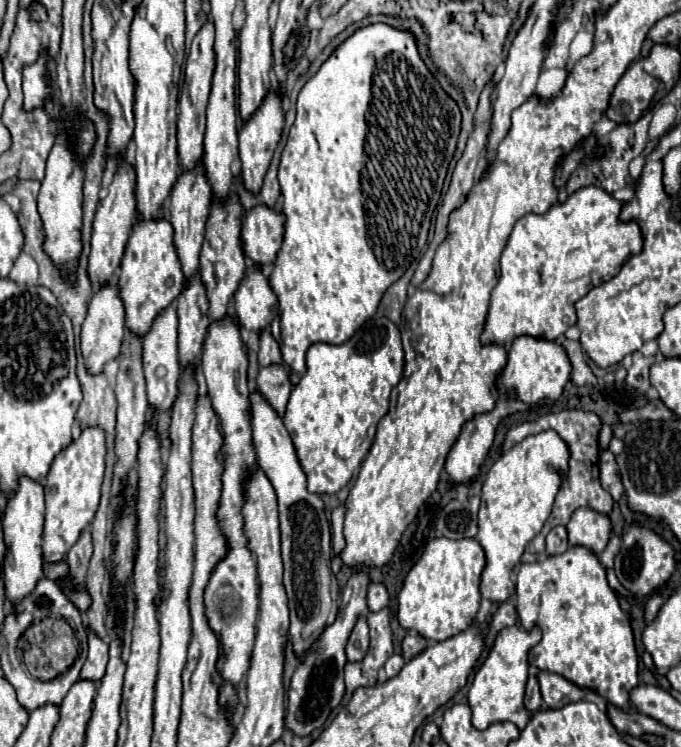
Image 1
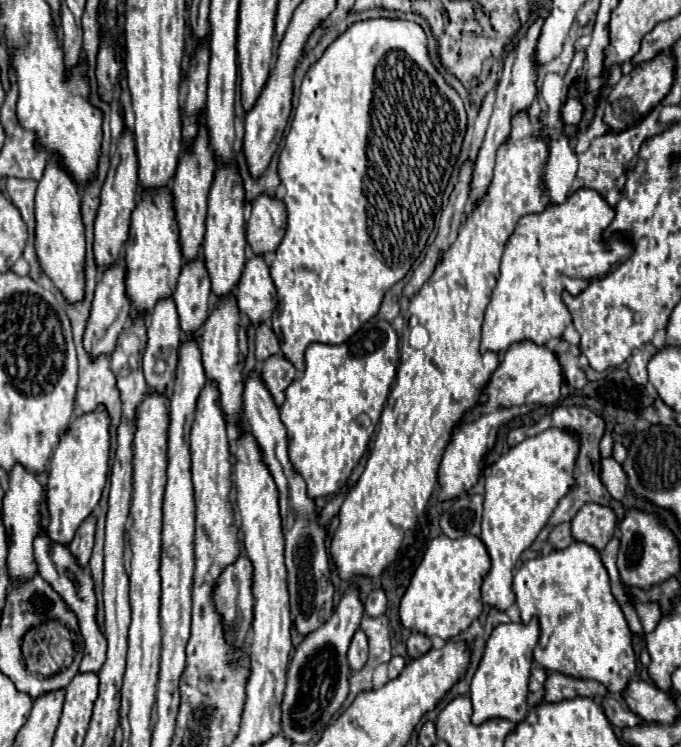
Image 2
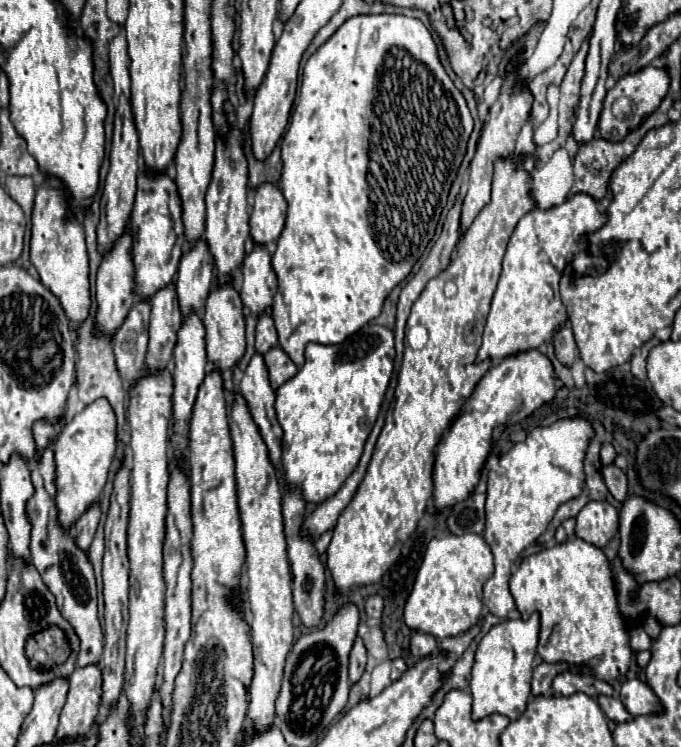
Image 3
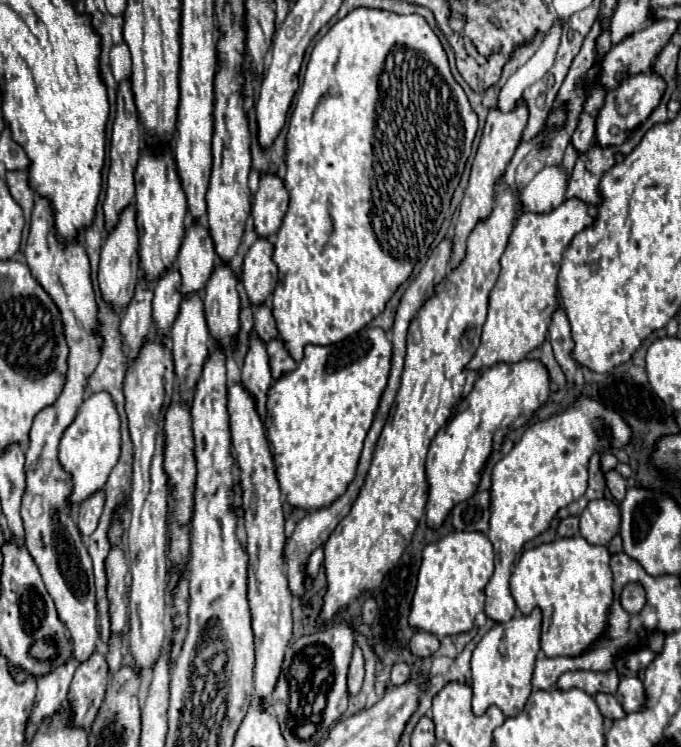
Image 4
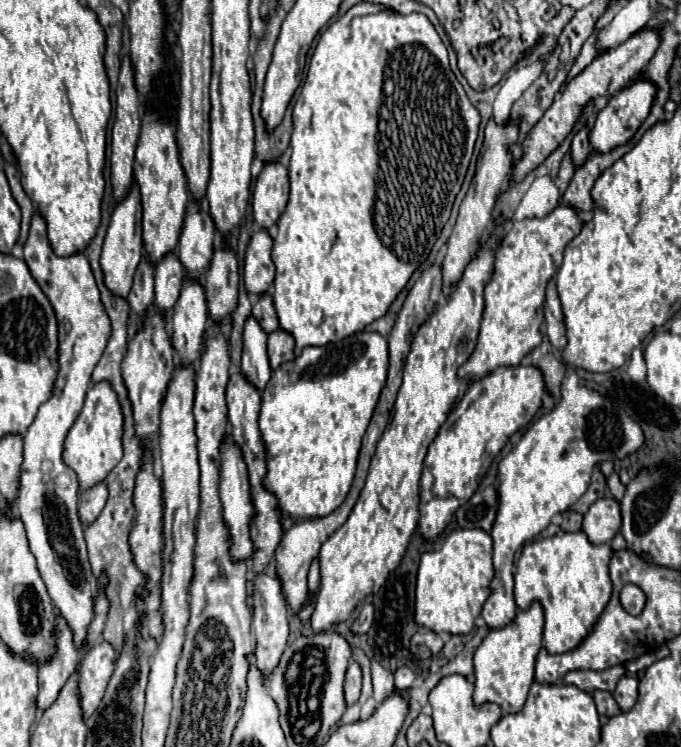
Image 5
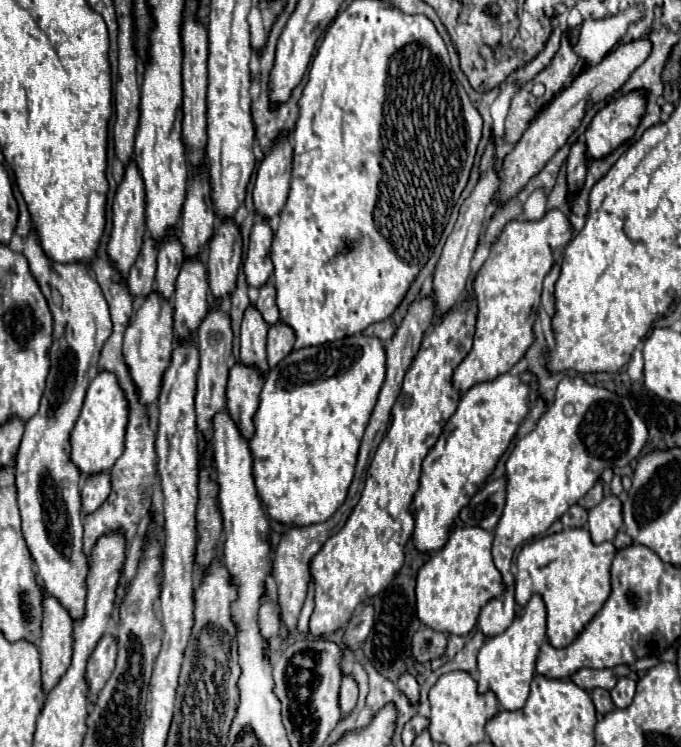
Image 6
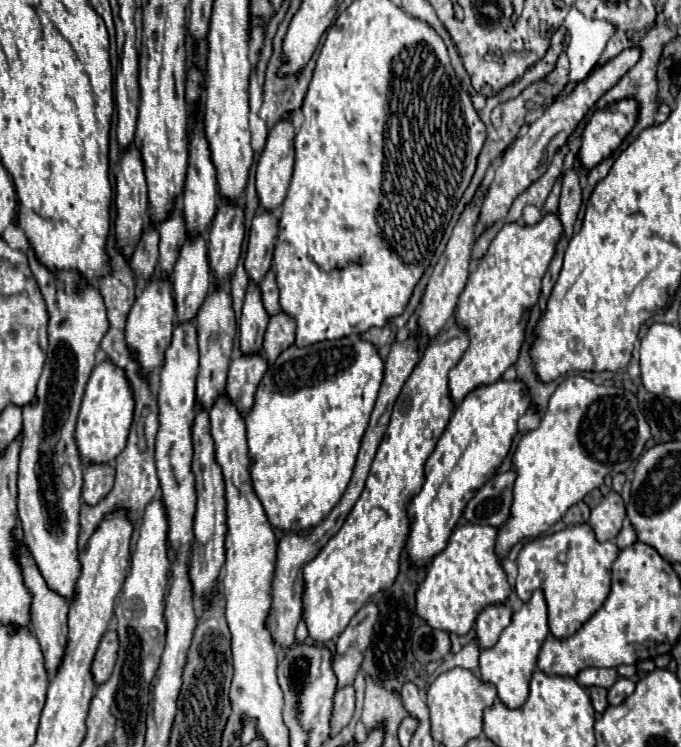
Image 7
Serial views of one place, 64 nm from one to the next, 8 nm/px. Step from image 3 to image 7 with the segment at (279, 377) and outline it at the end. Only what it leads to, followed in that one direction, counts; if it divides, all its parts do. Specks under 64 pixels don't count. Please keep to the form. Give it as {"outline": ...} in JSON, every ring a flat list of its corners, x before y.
{"outline":[[280,312,270,318,270,324,264,334,264,358,268,360,268,364,272,364,272,360,276,360,280,352,294,344,294,332,296,324,290,316]]}

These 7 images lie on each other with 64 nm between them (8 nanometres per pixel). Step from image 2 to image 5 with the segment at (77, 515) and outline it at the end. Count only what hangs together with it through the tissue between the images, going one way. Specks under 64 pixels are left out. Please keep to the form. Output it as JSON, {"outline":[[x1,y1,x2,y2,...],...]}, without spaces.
{"outline":[[108,382,94,384,88,394,82,412,78,414,74,426,68,430,68,436,64,440,64,452,62,458,66,466,70,466,80,484,80,492,100,484,106,480,108,472,120,462,122,458,122,412,118,398]]}

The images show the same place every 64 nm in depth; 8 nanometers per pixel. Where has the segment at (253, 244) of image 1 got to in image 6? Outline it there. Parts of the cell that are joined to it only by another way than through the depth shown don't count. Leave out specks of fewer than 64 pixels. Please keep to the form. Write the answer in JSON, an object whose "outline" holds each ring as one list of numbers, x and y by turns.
{"outline":[[280,136,274,142,274,148,264,156,258,166,256,184,254,184,254,206,256,214,264,220,276,216,290,192,290,170,292,170,292,146,288,138]]}

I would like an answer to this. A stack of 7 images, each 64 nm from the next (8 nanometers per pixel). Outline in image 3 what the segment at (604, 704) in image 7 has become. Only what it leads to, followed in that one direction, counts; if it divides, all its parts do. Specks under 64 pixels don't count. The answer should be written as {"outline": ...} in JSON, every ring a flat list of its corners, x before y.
{"outline":[[600,696,600,698,598,698,598,704,600,704,602,712,606,714,606,718,610,718,610,720,616,722,616,724,632,720,632,714,624,708,624,704,622,704,618,698,612,698,612,696]]}

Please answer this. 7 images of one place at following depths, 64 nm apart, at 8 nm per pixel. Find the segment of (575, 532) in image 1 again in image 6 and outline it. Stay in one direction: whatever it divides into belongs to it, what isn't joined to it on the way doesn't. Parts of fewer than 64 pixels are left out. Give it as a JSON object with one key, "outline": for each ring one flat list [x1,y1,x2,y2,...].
{"outline":[[616,496,604,498,588,512,588,532,594,544,612,542,622,526,622,504]]}

